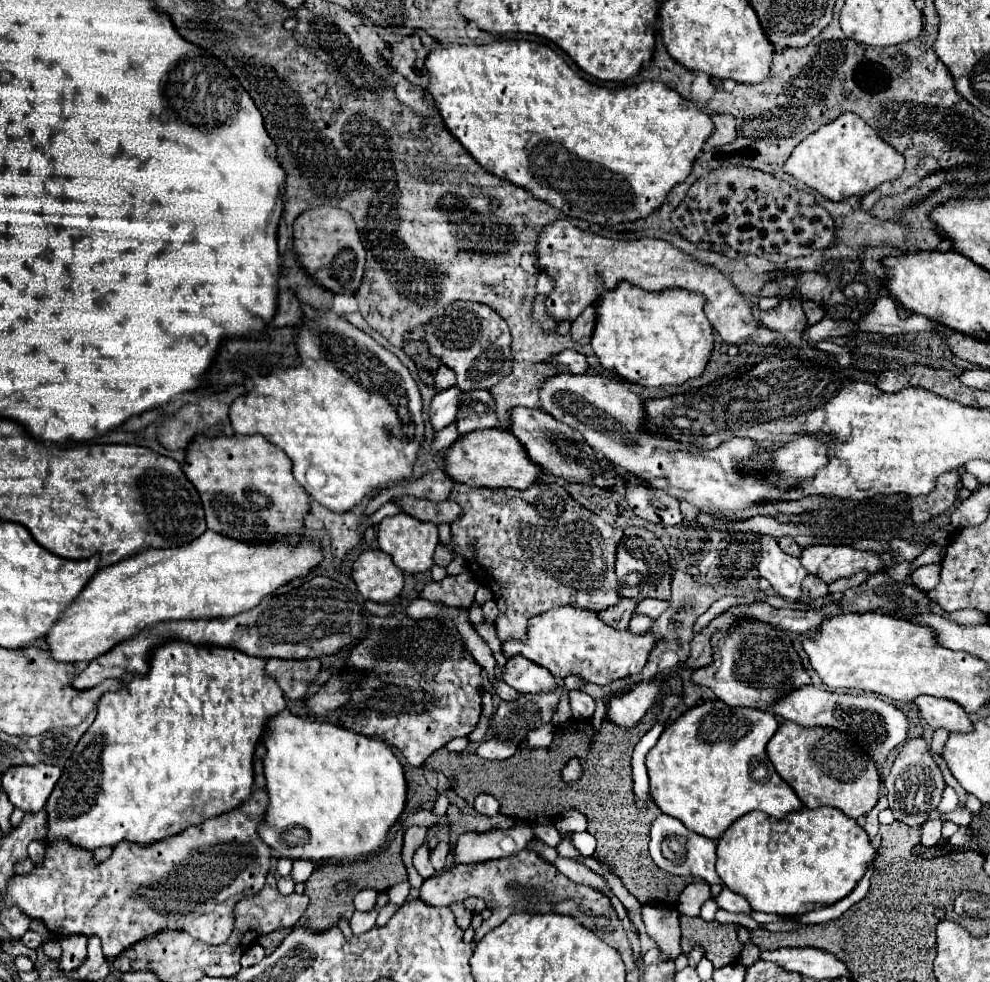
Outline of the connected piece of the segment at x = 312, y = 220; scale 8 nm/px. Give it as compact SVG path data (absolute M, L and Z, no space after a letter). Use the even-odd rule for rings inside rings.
M333 207L307 209L295 219L293 229L295 229L293 233L295 251L305 271L309 271L323 287L327 287L335 295L359 289L365 265L365 247L361 243L351 213Z

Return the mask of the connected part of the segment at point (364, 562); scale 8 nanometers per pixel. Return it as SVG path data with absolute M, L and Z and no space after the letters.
M381 549L363 551L353 561L351 577L359 593L377 603L395 599L403 589L403 571Z

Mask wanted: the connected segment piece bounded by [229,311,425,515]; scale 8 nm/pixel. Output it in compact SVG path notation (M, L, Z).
M307 311L305 321L297 327L297 351L299 351L299 357L301 357L301 367L297 367L297 369L287 369L287 371L275 369L269 375L259 375L257 371L247 369L249 379L253 381L253 387L251 387L251 391L245 397L239 397L231 405L229 419L231 419L233 431L237 435L261 433L263 437L267 437L269 443L273 443L275 447L285 451L285 455L293 461L293 475L299 481L299 485L311 495L311 499L315 499L325 509L329 509L333 513L339 513L339 515L349 513L351 509L361 505L367 495L387 487L387 483L409 481L413 477L413 467L419 461L419 451L421 451L423 441L425 441L425 421L423 421L423 415L421 415L421 409L423 409L421 391L419 391L417 381L409 373L409 369L391 351L383 349L375 339L371 339L367 333L359 331L357 327L353 327L347 319L343 319L343 317L335 315L335 313L323 313L323 311Z

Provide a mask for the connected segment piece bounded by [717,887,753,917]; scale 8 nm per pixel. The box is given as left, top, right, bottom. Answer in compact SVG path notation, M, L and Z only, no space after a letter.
M727 887L719 893L719 897L717 897L717 905L719 905L721 909L725 909L725 911L731 911L731 913L739 913L739 915L747 915L747 917L753 915L751 905L749 905L741 895L729 891Z

